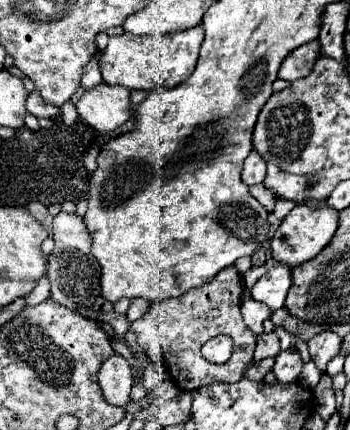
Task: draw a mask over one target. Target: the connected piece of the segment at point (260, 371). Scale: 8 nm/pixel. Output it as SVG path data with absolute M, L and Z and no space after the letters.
M264 358L264 360L260 360L260 362L254 362L252 368L250 368L244 376L246 376L248 380L260 382L260 380L264 380L264 376L272 370L272 366L274 366L274 358Z

